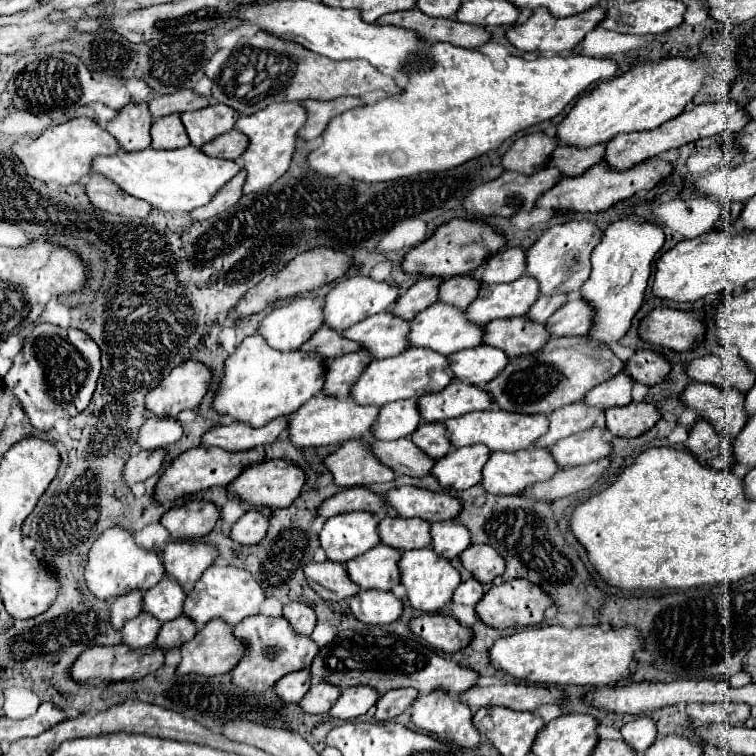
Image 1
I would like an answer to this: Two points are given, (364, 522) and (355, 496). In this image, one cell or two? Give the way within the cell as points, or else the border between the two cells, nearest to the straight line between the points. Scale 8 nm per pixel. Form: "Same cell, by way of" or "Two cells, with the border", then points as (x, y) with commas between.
Two cells, with the border (328, 519), (330, 519), (330, 517), (335, 517), (336, 515), (342, 515), (342, 513), (353, 512), (368, 512), (377, 514), (379, 516)

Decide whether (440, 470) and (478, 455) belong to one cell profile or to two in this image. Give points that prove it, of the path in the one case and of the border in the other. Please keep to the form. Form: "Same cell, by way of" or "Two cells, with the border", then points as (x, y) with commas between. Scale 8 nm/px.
Same cell, by way of (461, 458)

